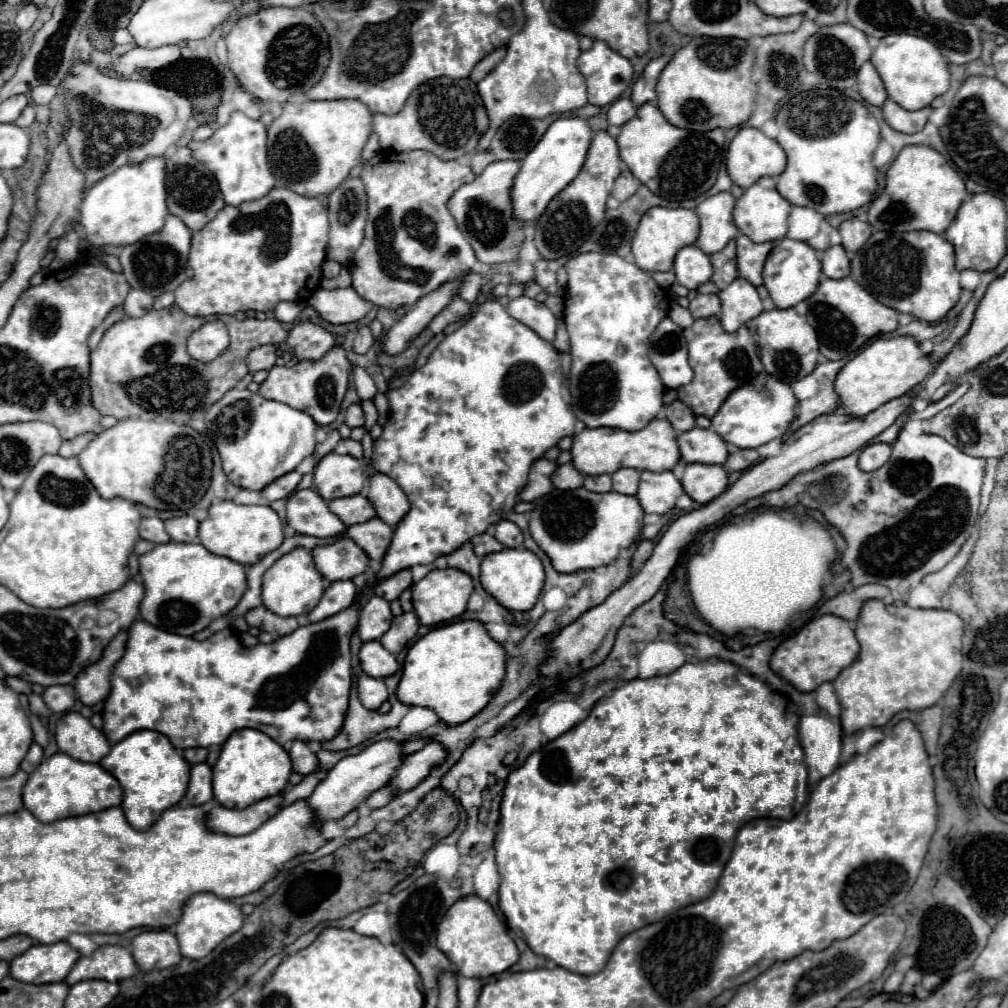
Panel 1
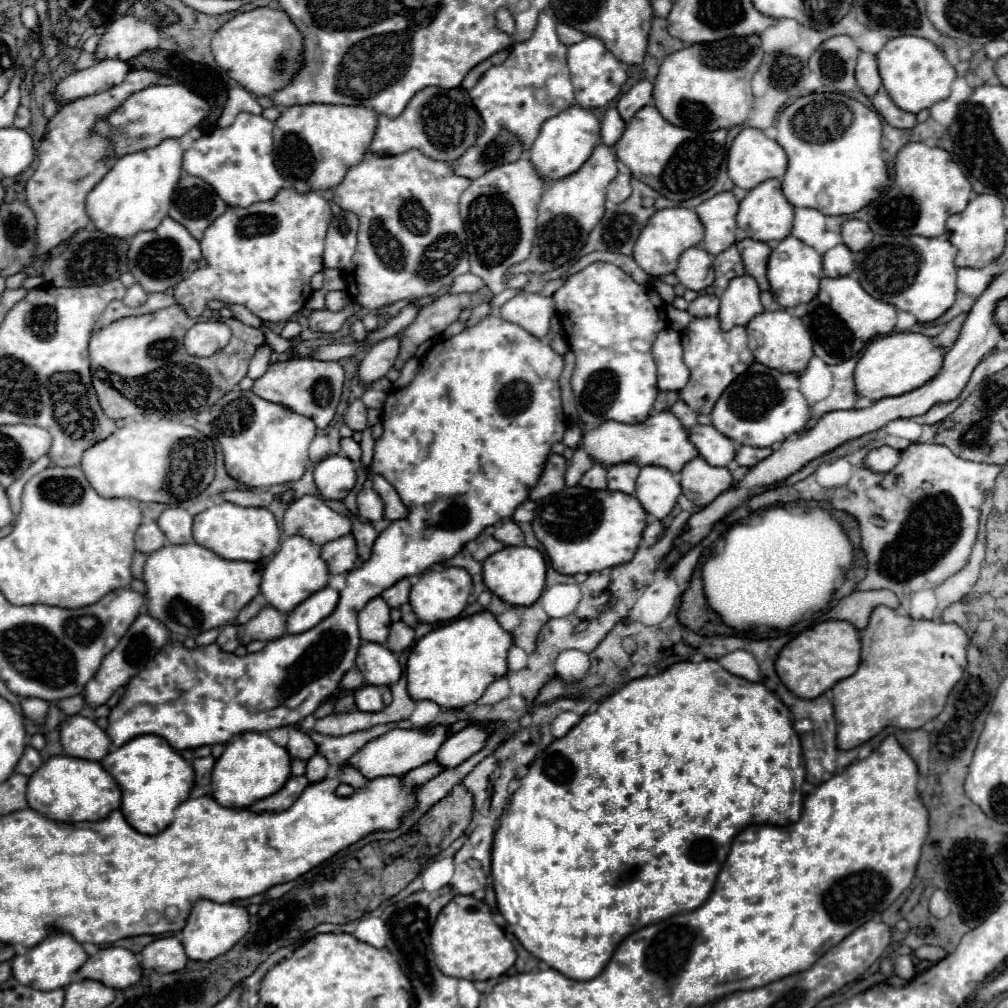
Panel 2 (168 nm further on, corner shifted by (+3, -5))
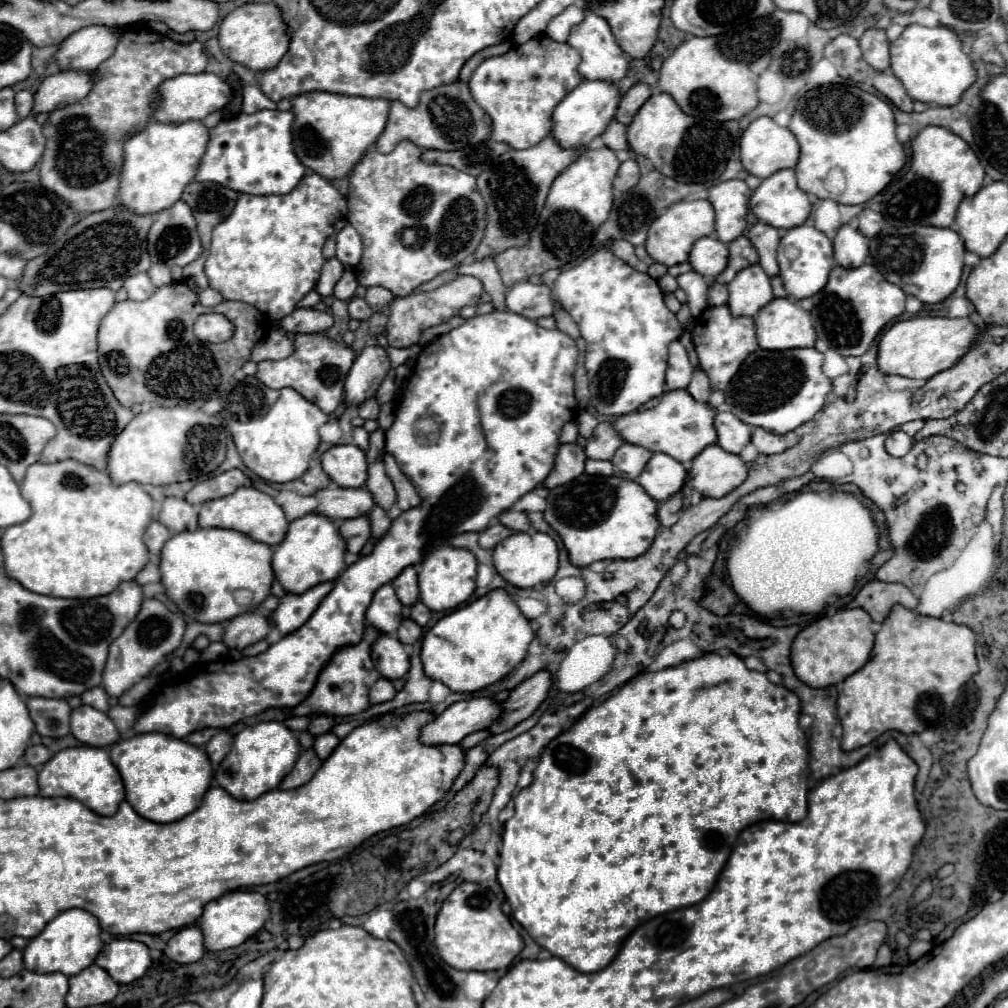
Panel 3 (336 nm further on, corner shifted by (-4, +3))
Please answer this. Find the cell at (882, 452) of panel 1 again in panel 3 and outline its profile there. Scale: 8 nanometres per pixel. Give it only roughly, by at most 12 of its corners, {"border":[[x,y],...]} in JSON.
{"border":[[901,430],[887,434],[885,450],[891,456],[905,456],[913,438]]}

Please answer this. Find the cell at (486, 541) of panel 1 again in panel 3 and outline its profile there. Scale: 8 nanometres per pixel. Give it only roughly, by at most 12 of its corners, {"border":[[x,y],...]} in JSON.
{"border":[[495,522],[479,534],[479,546],[491,550],[511,530]]}

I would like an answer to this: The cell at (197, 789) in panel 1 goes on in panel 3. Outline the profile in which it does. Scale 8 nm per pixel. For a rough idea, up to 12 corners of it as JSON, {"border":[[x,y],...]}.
{"border":[[223,728],[205,744],[213,764],[231,750],[233,736]]}

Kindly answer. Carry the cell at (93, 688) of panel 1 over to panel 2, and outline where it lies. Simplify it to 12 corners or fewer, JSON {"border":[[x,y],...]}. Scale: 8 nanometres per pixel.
{"border":[[138,616],[82,696],[92,708],[126,686],[172,634]]}

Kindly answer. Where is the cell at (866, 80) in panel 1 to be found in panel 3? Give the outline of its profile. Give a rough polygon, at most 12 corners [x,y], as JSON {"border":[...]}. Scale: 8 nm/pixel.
{"border":[[869,28],[859,46],[867,64],[889,68],[889,40],[883,30]]}

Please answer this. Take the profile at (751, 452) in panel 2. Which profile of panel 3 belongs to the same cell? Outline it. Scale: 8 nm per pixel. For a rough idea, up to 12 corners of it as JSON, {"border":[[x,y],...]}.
{"border":[[753,428],[761,454],[779,454],[799,442],[795,432],[773,434]]}

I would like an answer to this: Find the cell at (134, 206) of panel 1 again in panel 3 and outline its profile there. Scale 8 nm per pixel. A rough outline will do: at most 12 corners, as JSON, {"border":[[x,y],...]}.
{"border":[[149,122],[125,142],[119,202],[173,206],[209,128]]}

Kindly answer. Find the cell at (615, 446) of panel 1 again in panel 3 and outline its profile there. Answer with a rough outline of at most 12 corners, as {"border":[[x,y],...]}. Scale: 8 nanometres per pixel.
{"border":[[671,390],[617,418],[629,444],[689,462],[717,440],[717,410]]}

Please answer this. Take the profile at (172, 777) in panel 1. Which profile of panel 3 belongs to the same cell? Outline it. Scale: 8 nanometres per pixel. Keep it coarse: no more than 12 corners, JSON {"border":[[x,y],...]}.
{"border":[[151,732],[109,754],[139,816],[191,814],[211,784],[207,752]]}

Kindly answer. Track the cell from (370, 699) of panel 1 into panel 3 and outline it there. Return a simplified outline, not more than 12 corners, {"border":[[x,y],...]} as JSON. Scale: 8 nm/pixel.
{"border":[[379,678],[369,690],[371,704],[387,702],[395,696],[391,680]]}

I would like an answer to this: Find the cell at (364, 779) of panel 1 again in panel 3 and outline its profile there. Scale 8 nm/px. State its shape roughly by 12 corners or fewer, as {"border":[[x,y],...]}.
{"border":[[493,698],[455,702],[421,730],[425,744],[457,744],[503,714]]}

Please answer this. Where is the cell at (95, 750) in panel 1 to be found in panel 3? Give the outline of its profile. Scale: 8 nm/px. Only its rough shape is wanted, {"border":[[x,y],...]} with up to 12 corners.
{"border":[[91,706],[71,712],[71,734],[87,746],[111,746],[119,732]]}

